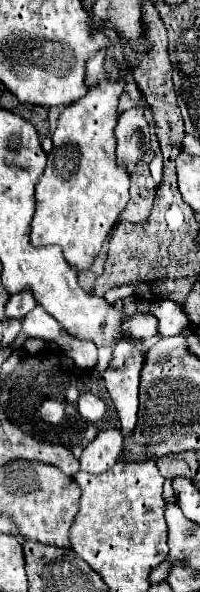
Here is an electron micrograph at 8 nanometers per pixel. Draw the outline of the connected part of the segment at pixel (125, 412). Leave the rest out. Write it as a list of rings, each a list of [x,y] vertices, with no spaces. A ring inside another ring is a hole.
[[[120,343],[114,347],[110,365],[104,373],[106,389],[118,409],[122,437],[132,437],[132,429],[138,421],[138,383],[144,363],[144,347]]]

